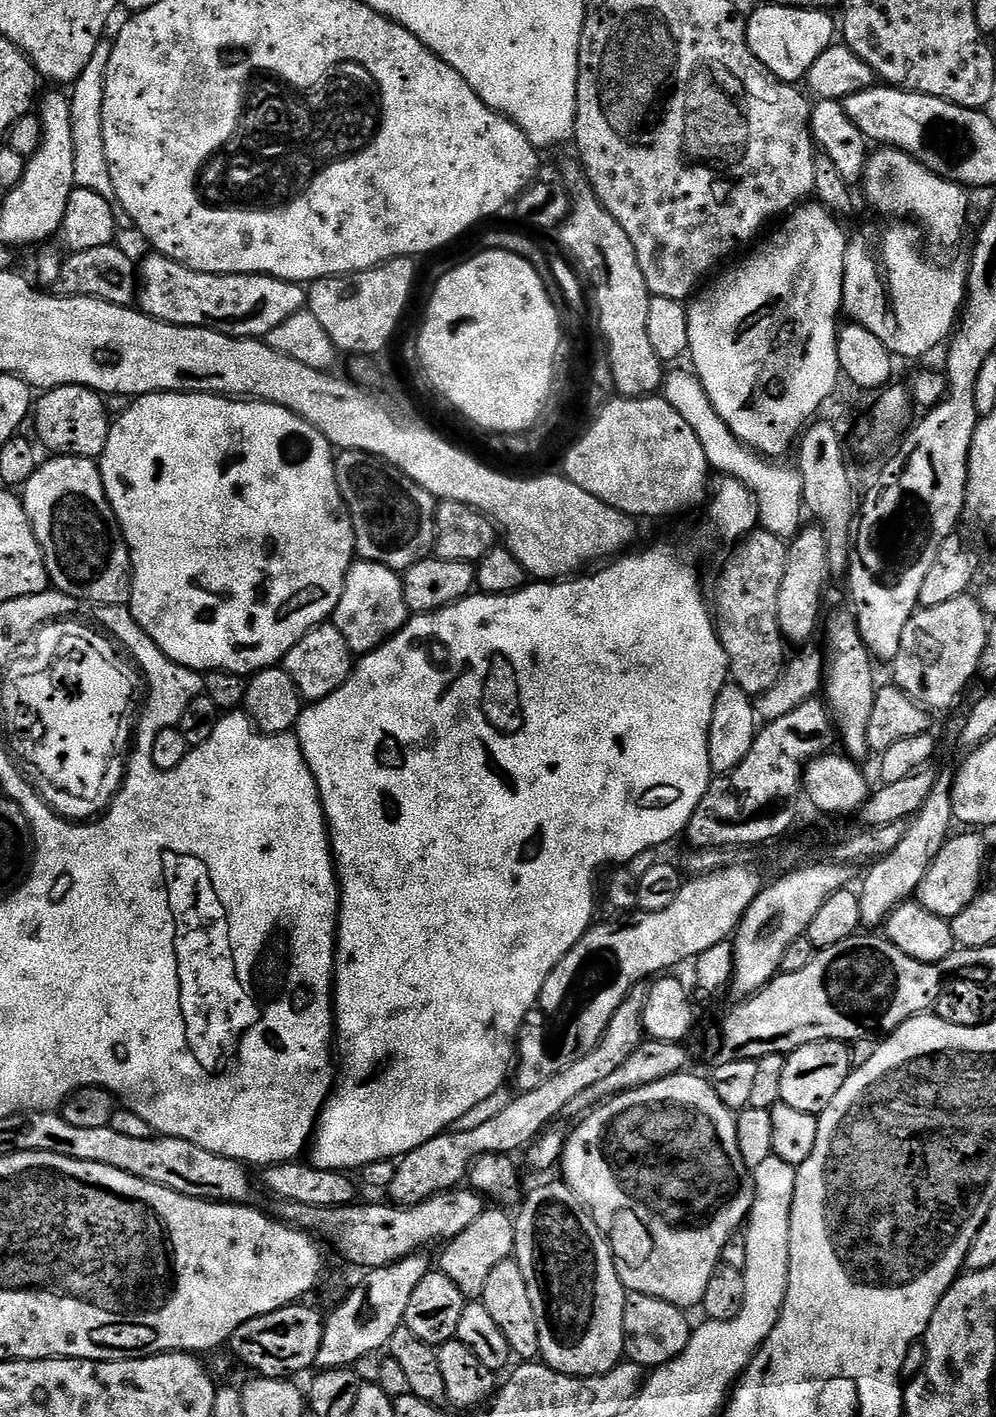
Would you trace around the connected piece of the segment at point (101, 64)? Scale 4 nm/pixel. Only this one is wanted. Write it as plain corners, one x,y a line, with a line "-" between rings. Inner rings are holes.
105,38
98,42
94,54
90,54
90,62
77,80
70,85
70,118
72,119
72,137
74,138
74,178
79,187
92,190
112,205
113,218
117,229
133,227
130,214
121,204
116,203
114,182
110,182
110,166
106,162
106,146
102,142
102,98
104,97
104,79
106,66
110,62
112,40

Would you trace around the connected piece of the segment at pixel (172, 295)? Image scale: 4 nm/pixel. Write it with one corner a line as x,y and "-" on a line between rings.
151,255
138,264
138,308
147,316
167,324
177,324
183,328
209,328
227,336
262,338
270,334
270,330
282,326
286,318
294,318
294,314
305,311
308,303
305,285
295,280
279,280
262,274
206,274
190,270
165,256

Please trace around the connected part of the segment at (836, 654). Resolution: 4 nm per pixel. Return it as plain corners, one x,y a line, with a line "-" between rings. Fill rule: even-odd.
845,610
833,611
833,616
826,620
826,628
828,624
828,648
826,646
826,667
823,669
823,685
822,685
822,696
826,701
829,712
832,713
832,719
838,729
838,740
842,745
844,743
843,751
847,753
851,759
857,762
864,762
864,759
870,756
868,751
868,738
866,732
866,726
870,726
870,710
874,710
874,698
876,697
876,689
878,687
878,681
876,681
876,676
872,673
872,664
874,657
871,652
869,652
868,647
864,645
864,639
860,633
860,627
856,625
856,617
851,611
844,612

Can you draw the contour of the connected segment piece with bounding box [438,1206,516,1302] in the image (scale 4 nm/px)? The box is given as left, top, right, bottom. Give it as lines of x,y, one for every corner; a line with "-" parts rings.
500,1206
485,1207
484,1212
478,1214
478,1218
474,1218
474,1222
470,1222
470,1226
466,1226
466,1230
462,1230
462,1234
458,1234
453,1240
449,1240
443,1245
444,1253
440,1256
438,1270
442,1274
446,1274
446,1278
450,1278
450,1282
454,1282
454,1286
458,1286
458,1290
462,1290
462,1294
469,1301
476,1302
483,1297
486,1282
490,1279
494,1266
498,1266
498,1262
513,1259
516,1250
516,1221
511,1215
507,1216
504,1212
507,1211

